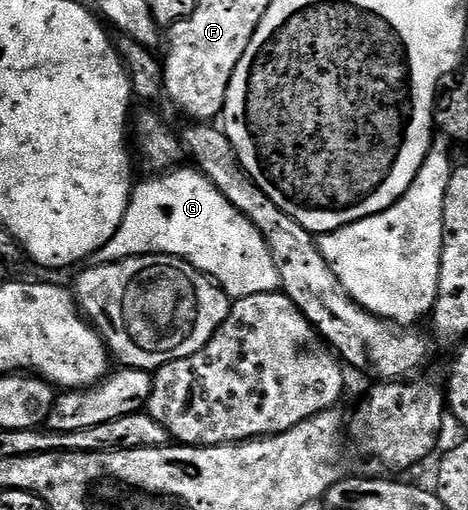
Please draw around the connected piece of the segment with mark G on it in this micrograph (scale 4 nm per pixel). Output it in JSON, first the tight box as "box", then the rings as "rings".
{"box":[94,168,280,300],"rings":[[[173,168],[167,172],[161,173],[159,176],[152,176],[149,182],[144,182],[135,187],[132,191],[132,199],[128,202],[126,208],[126,216],[122,216],[122,224],[118,228],[118,232],[114,232],[114,236],[105,246],[94,255],[94,262],[97,266],[105,266],[107,262],[121,262],[124,258],[137,258],[140,254],[169,254],[175,258],[180,258],[184,262],[190,263],[196,270],[201,270],[207,274],[216,285],[220,286],[228,293],[229,299],[235,300],[245,298],[246,296],[258,296],[259,294],[275,294],[280,290],[280,277],[278,276],[278,268],[274,268],[274,260],[270,248],[266,244],[266,240],[258,232],[258,228],[254,228],[254,224],[242,212],[238,212],[238,208],[234,208],[234,204],[230,204],[230,200],[226,200],[226,196],[222,196],[222,192],[218,192],[218,188],[207,178],[205,174],[200,173],[195,168],[187,168],[188,170],[180,170],[181,168]]]}

